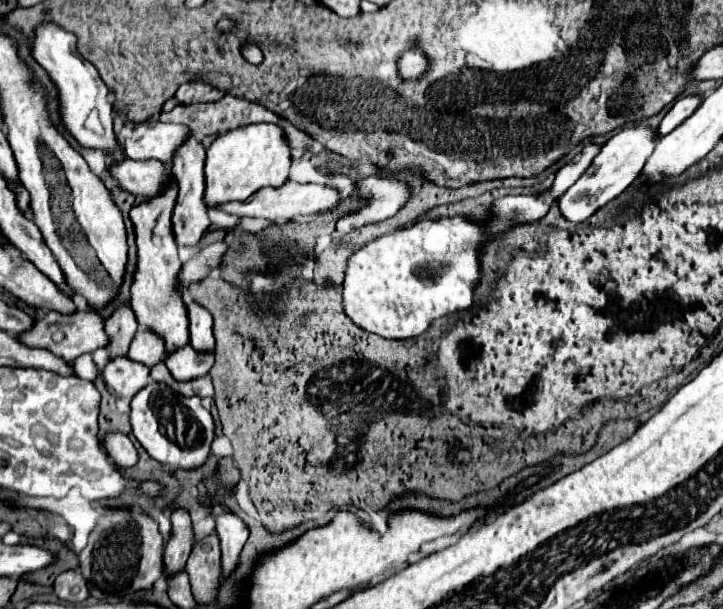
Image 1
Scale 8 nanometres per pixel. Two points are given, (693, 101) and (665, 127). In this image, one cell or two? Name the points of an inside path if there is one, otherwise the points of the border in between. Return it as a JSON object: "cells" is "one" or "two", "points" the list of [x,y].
{"cells":"one","points":[[678,108]]}

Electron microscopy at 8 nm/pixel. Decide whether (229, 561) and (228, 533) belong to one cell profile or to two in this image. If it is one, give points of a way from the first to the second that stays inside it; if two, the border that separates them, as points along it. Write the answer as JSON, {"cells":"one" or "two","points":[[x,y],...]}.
{"cells":"one","points":[[233,547]]}

